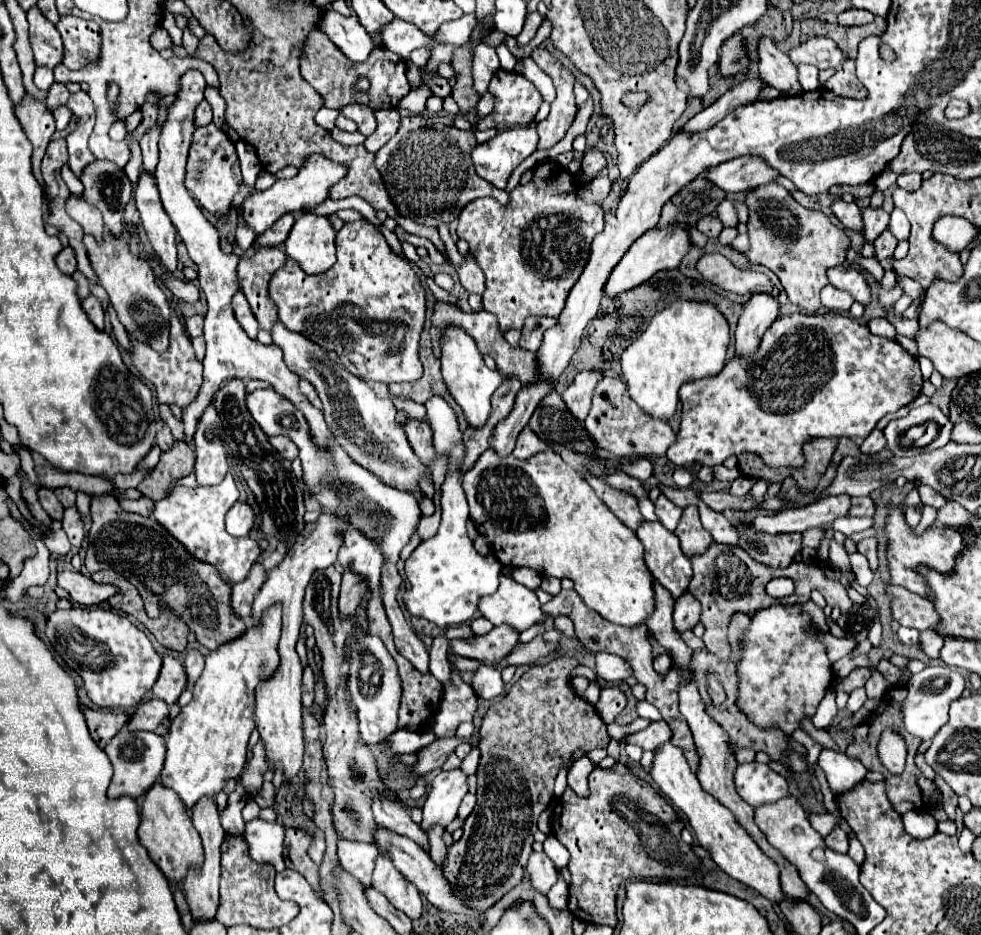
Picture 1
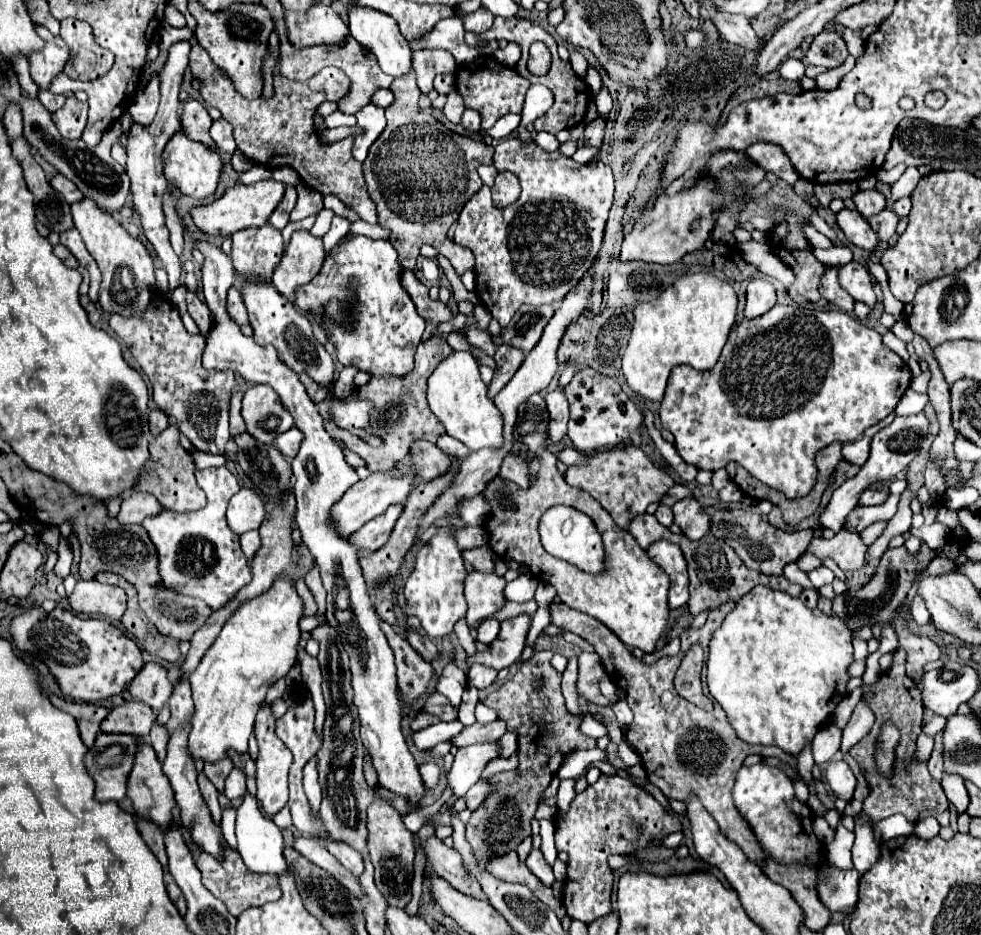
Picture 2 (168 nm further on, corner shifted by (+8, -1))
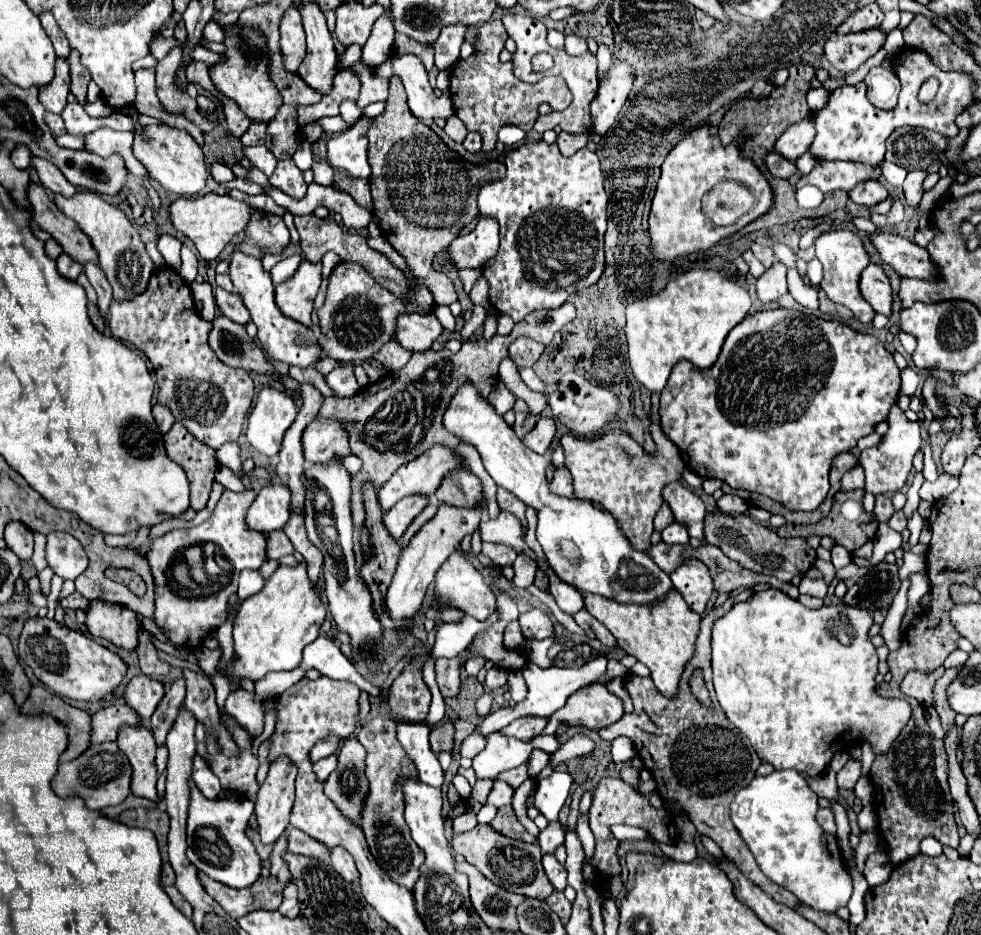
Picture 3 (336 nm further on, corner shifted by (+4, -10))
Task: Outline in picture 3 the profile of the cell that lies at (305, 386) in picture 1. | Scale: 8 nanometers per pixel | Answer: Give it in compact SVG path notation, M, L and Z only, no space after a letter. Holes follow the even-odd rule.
M345 362L345 364L339 364L333 372L329 372L325 378L327 378L327 384L337 392L337 396L353 396L359 392L359 386L357 386L357 380L355 380L355 364L353 362Z

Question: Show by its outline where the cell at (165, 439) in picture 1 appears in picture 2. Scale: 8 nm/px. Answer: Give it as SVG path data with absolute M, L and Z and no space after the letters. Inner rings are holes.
M153 409L151 415L149 415L149 431L151 431L151 435L157 437L161 431L167 429L167 425L169 425L169 417L163 411Z

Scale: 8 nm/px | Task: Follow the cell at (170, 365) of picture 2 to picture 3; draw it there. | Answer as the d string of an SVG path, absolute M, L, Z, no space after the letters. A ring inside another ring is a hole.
M161 266L153 272L145 292L129 298L129 300L113 300L111 304L111 314L109 314L109 328L113 338L131 342L137 350L145 352L147 358L153 364L155 376L157 376L157 386L159 386L159 404L169 406L173 412L175 420L181 422L197 440L203 444L209 444L211 448L219 448L225 442L233 442L239 438L243 430L243 422L247 418L251 400L253 400L253 378L249 372L241 368L229 368L225 366L217 354L211 350L207 336L213 328L211 322L203 320L193 304L191 288L185 284L185 280L171 268Z

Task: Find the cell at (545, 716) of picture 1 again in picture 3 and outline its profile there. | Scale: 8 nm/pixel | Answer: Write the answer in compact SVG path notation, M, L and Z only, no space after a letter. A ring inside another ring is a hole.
M511 806L501 808L499 814L495 816L495 820L491 822L491 826L493 826L497 832L505 834L505 836L513 836L513 838L525 840L525 842L537 842L537 838L531 836L531 834L521 826L521 822L517 820L517 816L515 816L515 812L513 812Z

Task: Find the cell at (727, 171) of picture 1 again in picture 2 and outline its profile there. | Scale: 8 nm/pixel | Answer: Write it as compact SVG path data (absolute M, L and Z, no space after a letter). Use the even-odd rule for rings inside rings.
M755 143L749 149L745 149L747 159L751 159L757 167L761 167L767 175L775 175L777 179L787 181L789 185L794 185L799 179L797 171L793 171L793 165L789 159L785 159L785 153L779 147L773 147L771 143Z

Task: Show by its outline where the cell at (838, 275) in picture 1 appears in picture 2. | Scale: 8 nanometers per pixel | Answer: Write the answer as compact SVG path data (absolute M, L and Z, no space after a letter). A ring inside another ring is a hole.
M851 261L839 267L839 285L845 287L845 291L849 291L849 295L855 301L863 301L869 307L875 305L875 291L873 291L871 275L861 263Z

